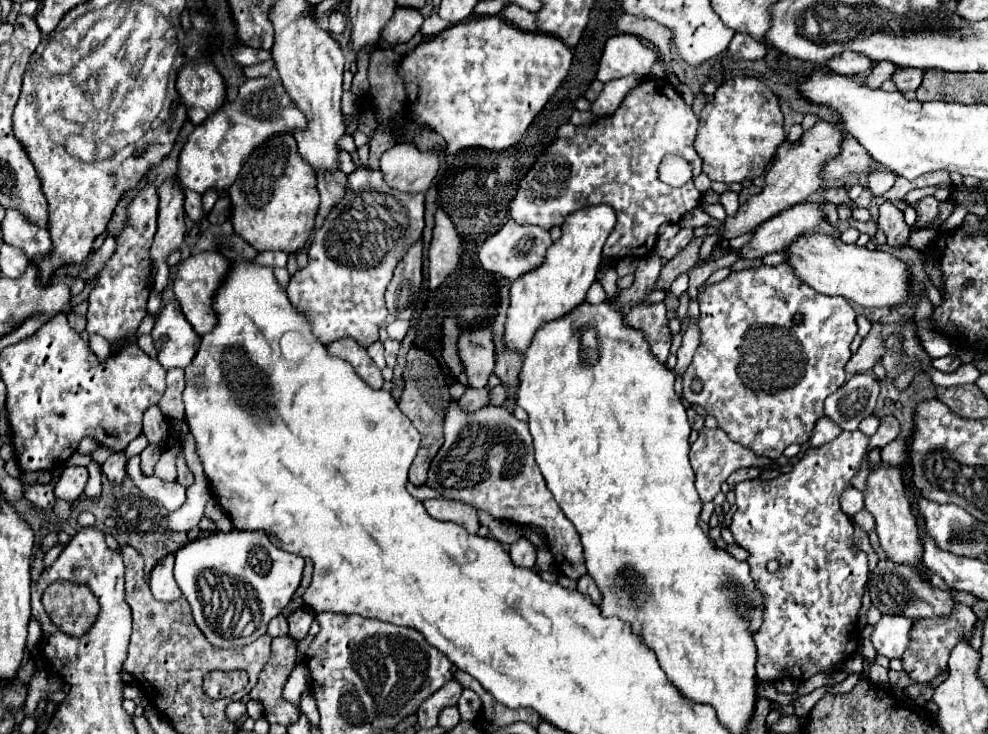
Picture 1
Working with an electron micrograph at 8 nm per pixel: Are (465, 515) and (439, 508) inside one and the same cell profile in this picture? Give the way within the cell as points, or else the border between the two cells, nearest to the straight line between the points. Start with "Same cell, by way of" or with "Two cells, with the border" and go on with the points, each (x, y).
Same cell, by way of (452, 511)

